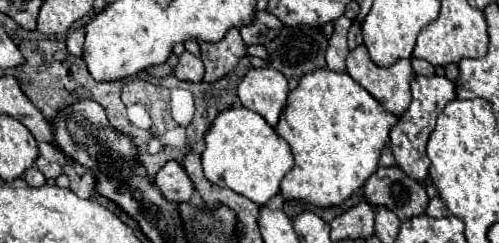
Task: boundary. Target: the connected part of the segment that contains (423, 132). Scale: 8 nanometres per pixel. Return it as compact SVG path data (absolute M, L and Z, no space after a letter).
M415 75L413 81L411 81L411 93L413 93L411 105L405 111L405 115L399 117L397 125L391 129L391 133L389 133L391 143L389 145L393 149L397 165L405 171L405 175L413 177L415 181L425 181L425 177L429 173L429 165L431 165L431 161L425 153L425 145L427 145L427 139L429 139L431 131L435 129L437 115L443 111L443 107L449 101L455 99L455 85L453 85L453 81L449 81L445 77Z

